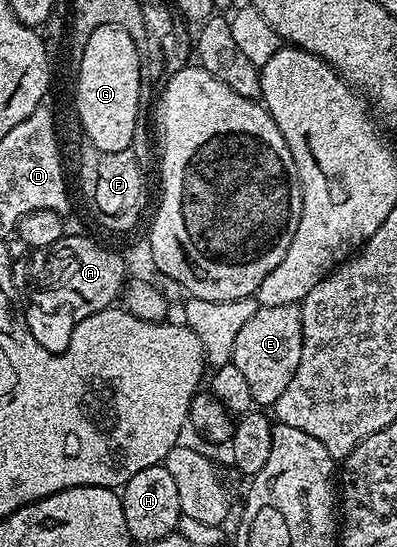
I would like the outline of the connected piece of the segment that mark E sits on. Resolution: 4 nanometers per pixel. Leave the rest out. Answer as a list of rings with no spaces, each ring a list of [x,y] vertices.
[[[298,303],[260,306],[257,314],[245,322],[245,327],[237,333],[231,363],[241,370],[245,382],[249,382],[251,399],[256,405],[274,406],[277,398],[285,394],[285,386],[293,382],[297,362],[301,362],[302,345],[303,313]]]

